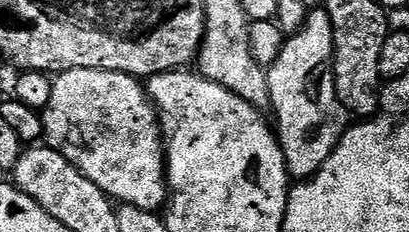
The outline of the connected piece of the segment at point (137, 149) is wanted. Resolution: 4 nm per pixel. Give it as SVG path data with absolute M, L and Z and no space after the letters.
M98 69L61 71L55 76L50 93L50 105L46 105L46 109L42 112L42 118L47 146L62 153L62 157L66 157L66 161L73 163L87 179L94 181L94 185L98 185L98 189L105 191L109 199L117 204L129 203L130 205L138 205L138 209L154 212L159 212L167 204L170 192L168 190L168 169L164 158L164 133L160 130L160 116L156 113L156 104L149 99L145 84L137 76L114 73L113 71L99 71Z

